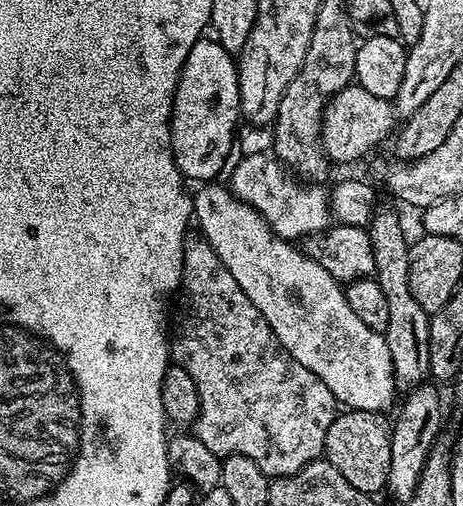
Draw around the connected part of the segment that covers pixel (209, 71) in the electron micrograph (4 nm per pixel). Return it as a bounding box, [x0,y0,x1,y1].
[169,39,241,183]

